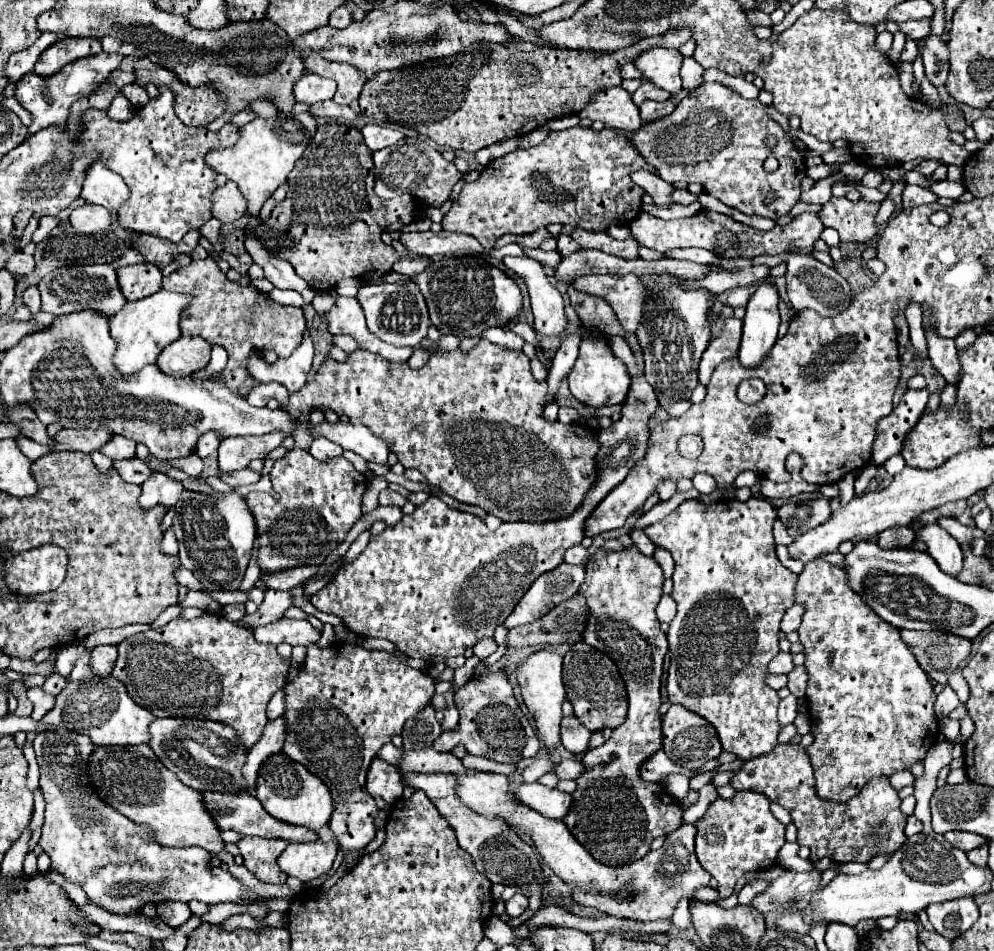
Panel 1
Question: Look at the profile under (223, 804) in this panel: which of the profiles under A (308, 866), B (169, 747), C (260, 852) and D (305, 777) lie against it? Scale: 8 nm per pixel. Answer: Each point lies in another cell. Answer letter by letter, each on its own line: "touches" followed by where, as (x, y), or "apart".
A: touches (303, 841)
B: touches (223, 791)
C: touches (266, 837)
D: touches (276, 817)

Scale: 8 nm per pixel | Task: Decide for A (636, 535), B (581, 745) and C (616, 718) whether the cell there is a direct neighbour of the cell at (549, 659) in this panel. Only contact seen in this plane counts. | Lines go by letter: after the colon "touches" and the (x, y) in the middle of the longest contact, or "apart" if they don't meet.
A: apart
B: touches (559, 730)
C: touches (562, 679)

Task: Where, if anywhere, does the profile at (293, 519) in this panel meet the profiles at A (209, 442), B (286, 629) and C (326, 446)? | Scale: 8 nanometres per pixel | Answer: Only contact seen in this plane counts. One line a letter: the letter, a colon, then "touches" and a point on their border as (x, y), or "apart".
A: apart
B: apart
C: touches (322, 460)

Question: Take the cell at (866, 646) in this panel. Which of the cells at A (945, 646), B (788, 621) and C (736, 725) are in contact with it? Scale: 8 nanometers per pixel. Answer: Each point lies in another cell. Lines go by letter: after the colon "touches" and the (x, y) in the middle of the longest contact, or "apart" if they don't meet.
A: touches (913, 654)
B: touches (802, 614)
C: touches (795, 589)

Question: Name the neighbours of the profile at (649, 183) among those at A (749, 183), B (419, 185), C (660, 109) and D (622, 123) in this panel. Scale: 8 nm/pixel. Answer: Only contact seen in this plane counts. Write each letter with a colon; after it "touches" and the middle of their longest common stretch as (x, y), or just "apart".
A: touches (662, 178)
B: apart
C: apart
D: apart

